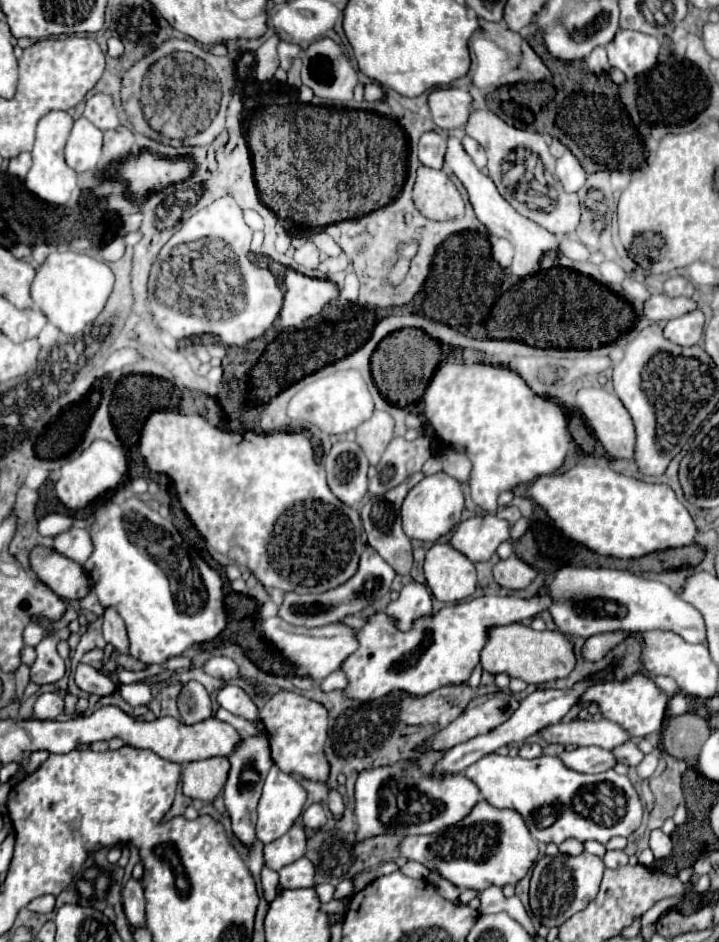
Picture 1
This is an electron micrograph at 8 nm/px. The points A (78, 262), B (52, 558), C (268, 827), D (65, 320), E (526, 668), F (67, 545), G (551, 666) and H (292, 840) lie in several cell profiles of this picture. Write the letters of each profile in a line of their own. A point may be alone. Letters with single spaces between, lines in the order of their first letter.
A D
B
C
E G
F
H

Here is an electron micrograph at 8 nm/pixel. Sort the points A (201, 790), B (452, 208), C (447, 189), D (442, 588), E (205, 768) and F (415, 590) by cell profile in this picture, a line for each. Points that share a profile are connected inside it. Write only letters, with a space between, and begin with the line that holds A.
A E
B C
D
F

